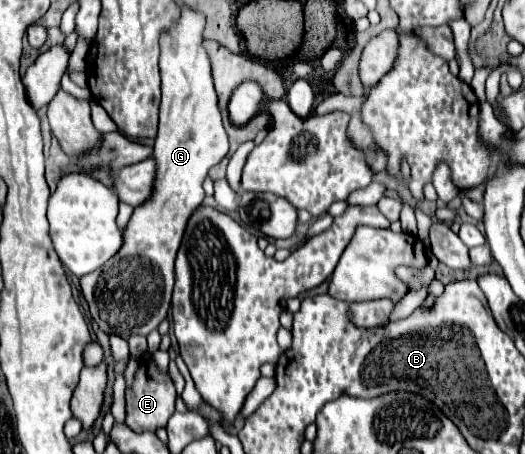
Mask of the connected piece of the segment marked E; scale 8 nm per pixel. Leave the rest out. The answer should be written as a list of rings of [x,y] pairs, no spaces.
[[[151,355],[139,359],[139,367],[135,371],[133,385],[125,391],[125,401],[127,401],[127,417],[125,423],[137,431],[157,431],[159,427],[165,427],[169,417],[175,413],[175,385],[169,373],[161,371]]]

